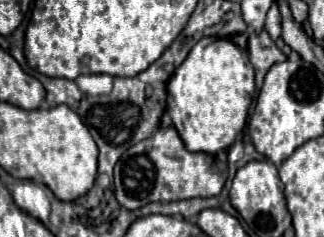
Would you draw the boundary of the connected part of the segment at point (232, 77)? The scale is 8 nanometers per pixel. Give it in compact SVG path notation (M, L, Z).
M201 38L191 48L191 52L183 60L183 64L171 76L171 80L167 84L167 92L169 92L169 102L171 102L169 112L171 112L171 116L175 116L179 120L179 126L175 126L175 128L177 128L179 136L183 138L183 144L187 146L187 150L215 154L219 150L229 148L235 142L235 138L241 134L241 130L245 128L249 106L251 106L253 94L255 94L255 70L253 70L253 64L249 62L247 52L243 48L239 48L237 44L233 44L231 40L217 38L217 40L205 44Z

